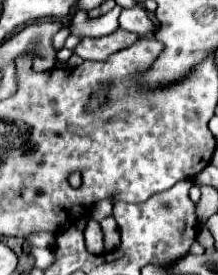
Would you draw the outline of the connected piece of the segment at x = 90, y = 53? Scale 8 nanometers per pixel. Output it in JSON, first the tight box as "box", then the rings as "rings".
{"box":[73,29,153,61],"rings":[[[115,29],[111,35],[105,37],[83,37],[81,43],[73,49],[75,55],[79,55],[81,59],[91,59],[91,61],[105,61],[109,55],[131,47],[135,41],[139,39],[151,39],[153,35],[133,35],[129,31],[121,31]]]}

